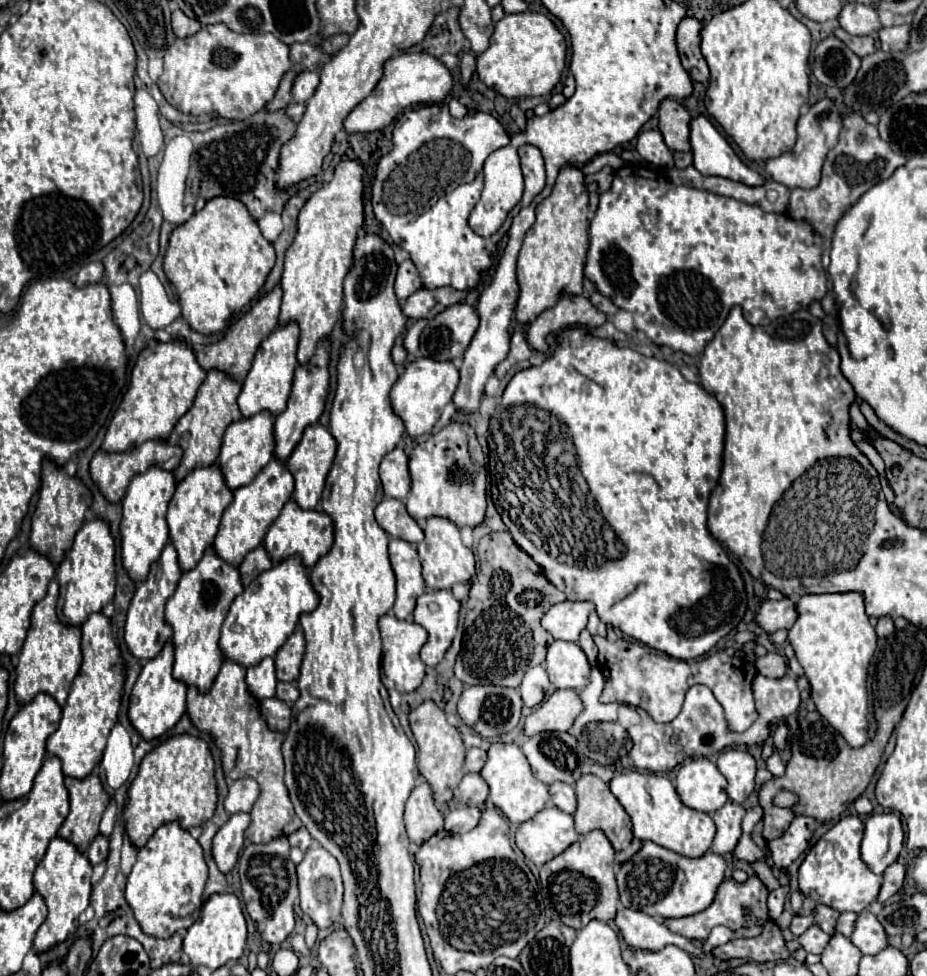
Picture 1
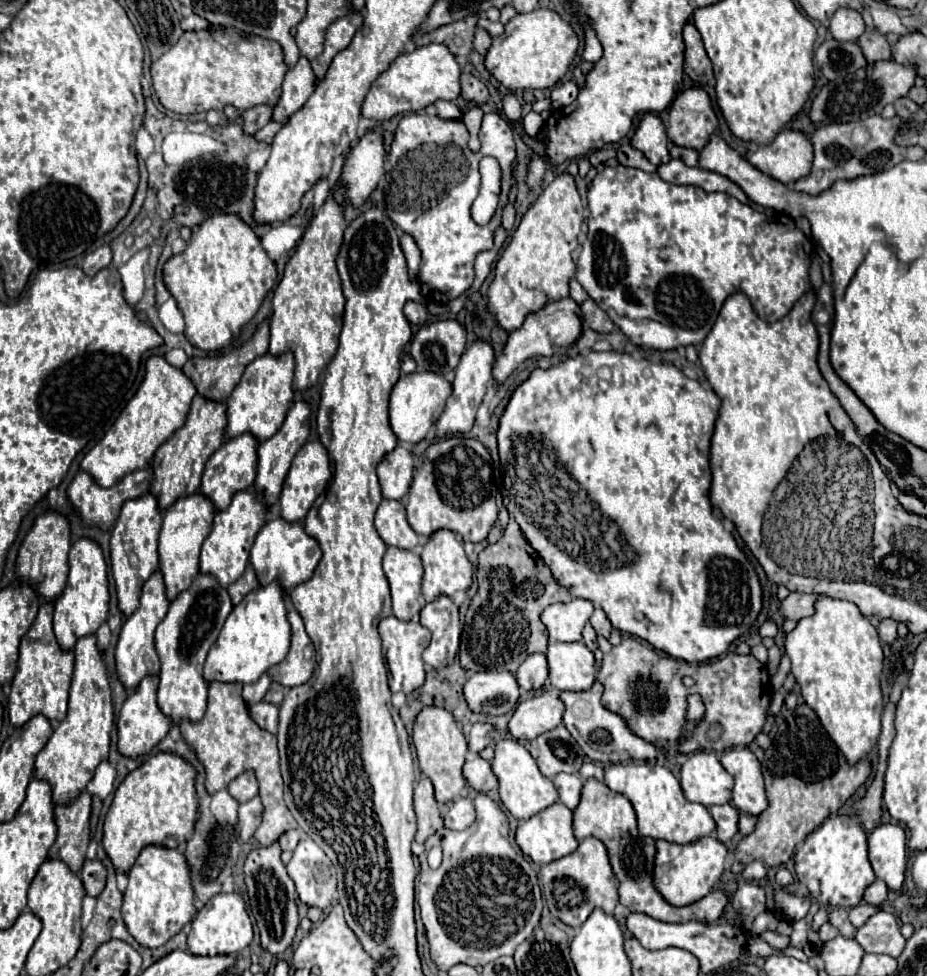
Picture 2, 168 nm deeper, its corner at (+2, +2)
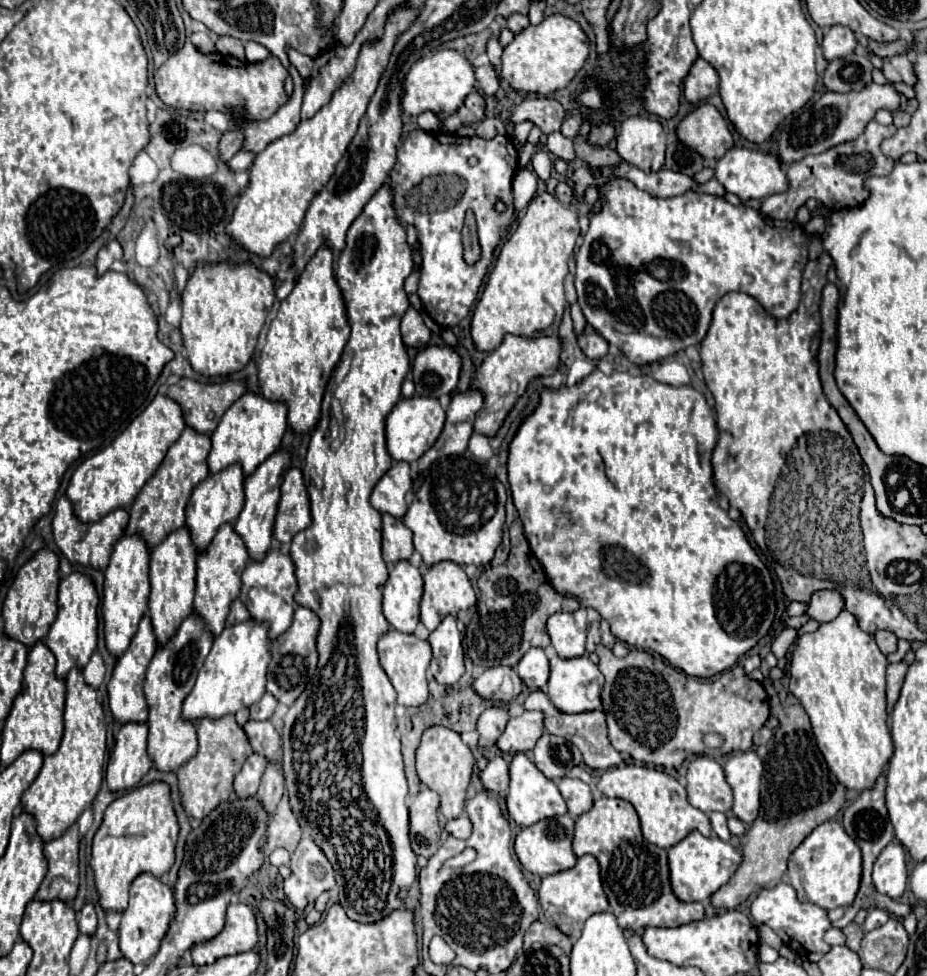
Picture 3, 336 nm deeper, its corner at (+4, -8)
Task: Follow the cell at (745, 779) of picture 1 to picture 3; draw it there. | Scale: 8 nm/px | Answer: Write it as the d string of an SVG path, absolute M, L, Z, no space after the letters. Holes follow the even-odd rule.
M753 750L735 754L725 764L725 778L733 788L735 796L733 814L745 824L751 824L759 814L761 774L763 774L763 764Z

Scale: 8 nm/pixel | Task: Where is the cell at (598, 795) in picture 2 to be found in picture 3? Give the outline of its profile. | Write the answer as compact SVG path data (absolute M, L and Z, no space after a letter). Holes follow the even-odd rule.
M597 798L593 808L581 814L575 822L573 852L577 856L593 854L599 860L601 882L619 926L631 932L641 932L647 926L675 928L693 920L703 920L705 908L701 902L681 902L671 892L667 852L639 836L641 830L635 808L619 798Z

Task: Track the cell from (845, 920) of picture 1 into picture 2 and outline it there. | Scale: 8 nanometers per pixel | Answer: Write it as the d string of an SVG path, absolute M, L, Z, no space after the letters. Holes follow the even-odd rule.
M861 902L859 906L855 906L851 912L849 912L849 920L859 928L859 926L863 926L875 912L879 912L881 908L877 908L877 906L871 906L871 904L865 904L865 902Z

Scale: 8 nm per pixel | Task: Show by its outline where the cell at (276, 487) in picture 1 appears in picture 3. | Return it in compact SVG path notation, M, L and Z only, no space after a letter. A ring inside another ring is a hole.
M225 522L219 532L215 534L213 542L199 552L197 558L197 590L195 590L195 612L207 620L207 626L211 632L221 634L225 626L225 618L229 612L229 604L239 596L241 590L241 572L245 570L249 562L249 552L241 536L235 532L235 526L231 522Z

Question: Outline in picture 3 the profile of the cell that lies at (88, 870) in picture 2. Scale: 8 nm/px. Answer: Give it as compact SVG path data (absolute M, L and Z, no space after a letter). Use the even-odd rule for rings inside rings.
M87 900L85 904L83 904L83 908L81 908L81 912L79 912L79 916L77 916L77 922L79 922L79 930L83 932L83 934L93 934L93 930L97 928L97 914L95 914L95 906L93 906L93 902L91 900Z

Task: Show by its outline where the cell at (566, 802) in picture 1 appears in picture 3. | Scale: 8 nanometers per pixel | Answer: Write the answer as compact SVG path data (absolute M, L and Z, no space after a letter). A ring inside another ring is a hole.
M563 778L557 784L561 796L567 802L567 810L571 816L581 816L583 812L587 812L593 806L593 798L591 798L591 788L575 778Z

